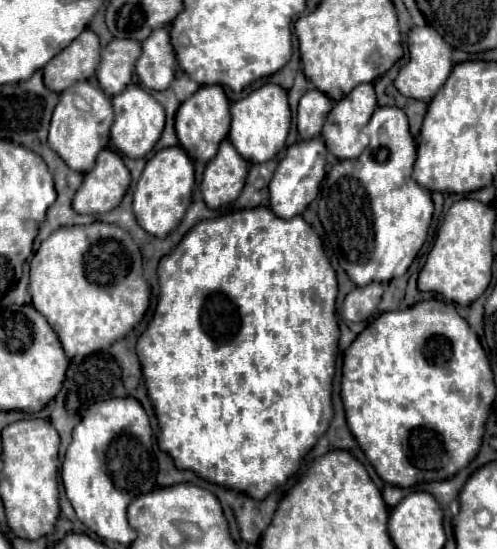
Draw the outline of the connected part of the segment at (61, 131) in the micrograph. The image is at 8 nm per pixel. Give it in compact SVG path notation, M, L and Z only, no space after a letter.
M75 82L71 88L61 92L61 98L53 110L49 126L49 148L75 172L89 172L95 166L97 154L109 144L109 130L113 124L113 108L109 96L89 82Z

